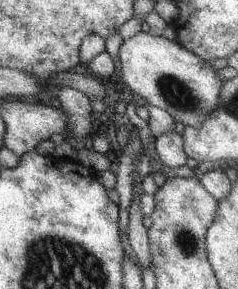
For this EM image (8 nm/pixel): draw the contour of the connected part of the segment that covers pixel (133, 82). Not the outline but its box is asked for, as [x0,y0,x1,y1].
[117,31,222,129]

